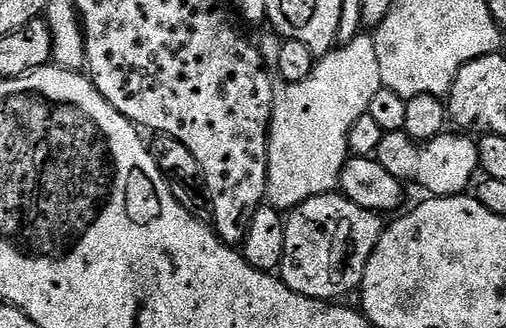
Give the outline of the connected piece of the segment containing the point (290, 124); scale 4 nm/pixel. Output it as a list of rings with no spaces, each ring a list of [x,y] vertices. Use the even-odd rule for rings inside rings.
[[[361,32],[352,42],[337,45],[329,54],[323,55],[317,61],[315,68],[310,72],[310,76],[306,76],[306,80],[290,82],[281,85],[277,89],[276,99],[272,105],[272,122],[268,125],[268,193],[266,198],[271,205],[275,206],[281,212],[287,212],[314,196],[333,193],[339,187],[344,165],[348,163],[350,157],[348,152],[348,137],[352,135],[354,124],[358,124],[358,116],[368,113],[370,100],[374,100],[374,92],[378,92],[381,88],[382,83],[380,81],[380,73],[378,72],[378,52],[376,51],[375,37],[368,35],[367,38],[367,33]]]

